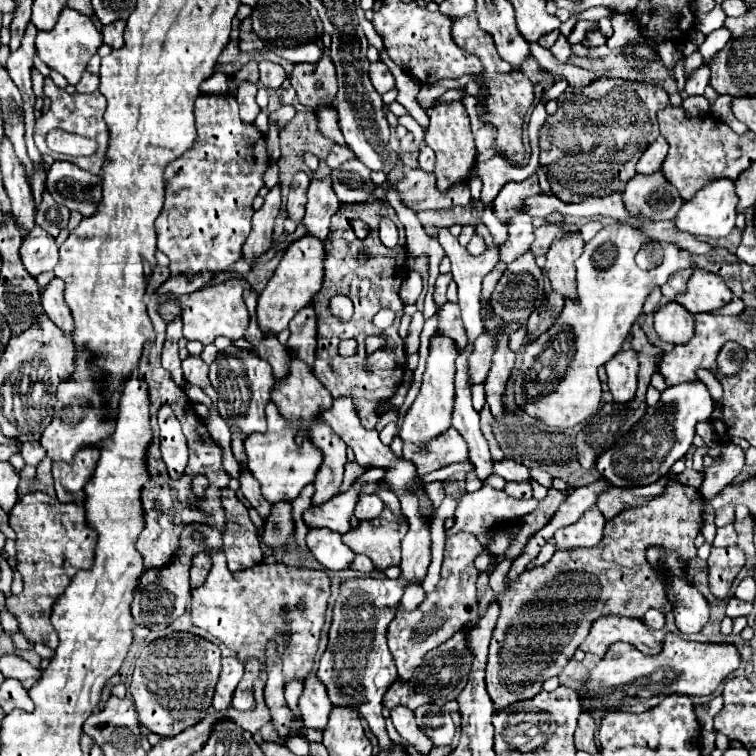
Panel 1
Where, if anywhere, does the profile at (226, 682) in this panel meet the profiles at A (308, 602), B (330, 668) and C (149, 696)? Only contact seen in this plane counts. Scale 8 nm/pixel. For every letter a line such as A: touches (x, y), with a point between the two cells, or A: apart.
A: touches (239, 660)
B: apart
C: touches (217, 680)

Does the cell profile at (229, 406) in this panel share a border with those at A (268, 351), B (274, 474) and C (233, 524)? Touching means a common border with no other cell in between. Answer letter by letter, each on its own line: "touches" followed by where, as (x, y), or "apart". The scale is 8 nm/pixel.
A: touches (267, 363)
B: touches (266, 422)
C: apart

